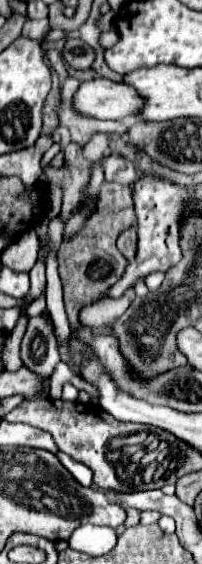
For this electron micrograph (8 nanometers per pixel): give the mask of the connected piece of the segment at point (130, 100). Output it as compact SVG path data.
M92 79L80 85L76 93L76 109L96 119L124 119L142 111L142 99L128 83Z

